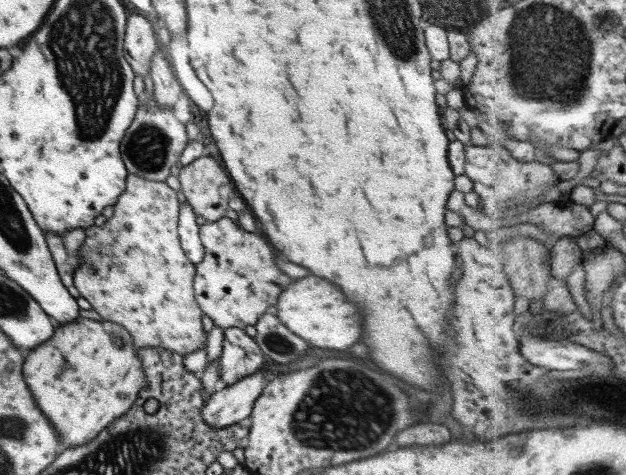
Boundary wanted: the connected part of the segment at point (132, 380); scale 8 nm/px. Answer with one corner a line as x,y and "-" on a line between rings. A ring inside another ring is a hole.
84,317
73,323
57,325
52,337
29,353
23,365
23,375
41,413
47,415
49,423
61,437
63,448
84,446
93,441
103,429
129,411
147,382
137,348
131,340
131,333
111,321
96,321

